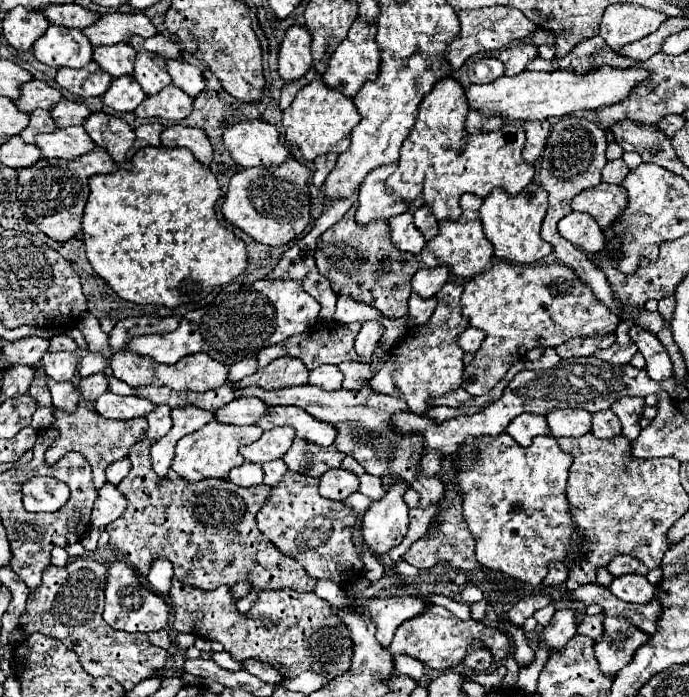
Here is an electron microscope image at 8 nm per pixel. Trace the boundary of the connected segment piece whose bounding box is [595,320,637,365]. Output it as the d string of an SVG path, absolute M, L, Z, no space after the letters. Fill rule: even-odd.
M631 320L621 321L616 329L616 341L609 347L609 349L603 349L599 353L595 353L597 359L603 359L607 363L613 363L613 365L623 365L623 363L629 363L631 357L637 353L637 345L629 339L629 329L635 325Z

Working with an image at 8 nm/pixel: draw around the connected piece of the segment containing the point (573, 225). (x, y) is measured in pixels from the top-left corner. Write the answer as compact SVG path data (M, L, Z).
M573 211L559 221L559 233L575 247L587 253L599 253L605 249L605 235L595 219L587 213Z

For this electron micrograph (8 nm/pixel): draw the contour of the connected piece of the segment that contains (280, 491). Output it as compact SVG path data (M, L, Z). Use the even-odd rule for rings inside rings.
M287 471L257 513L257 525L279 551L301 563L311 577L341 585L363 571L363 563L351 541L351 527L357 521L357 513L341 501L323 499L317 493L317 485L319 481L315 477Z

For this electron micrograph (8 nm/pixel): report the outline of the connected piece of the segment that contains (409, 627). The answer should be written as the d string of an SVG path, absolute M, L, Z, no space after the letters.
M429 605L427 613L419 613L419 617L413 617L411 621L405 621L403 625L399 625L399 629L395 631L395 637L389 645L389 653L391 655L411 655L411 657L419 659L421 663L429 665L431 669L441 671L441 669L459 665L465 657L467 647L471 645L471 641L475 637L481 639L481 643L491 649L491 655L497 663L503 661L511 649L511 639L503 631L499 631L495 627L485 627L483 623L477 623L473 619L461 621L453 613L449 613L447 609L437 607L437 605Z

